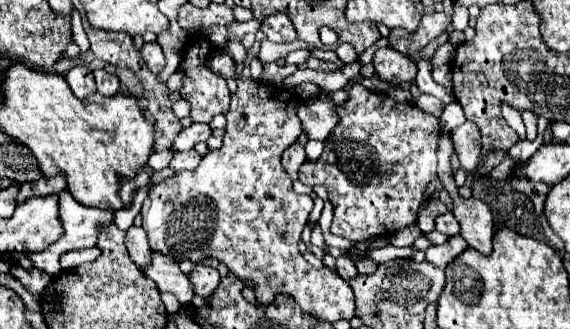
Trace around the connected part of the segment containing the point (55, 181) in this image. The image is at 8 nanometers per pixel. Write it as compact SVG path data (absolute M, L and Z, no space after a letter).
M42 177L36 183L22 183L16 203L22 203L30 197L44 197L44 195L52 195L52 193L60 193L66 187L64 177Z

